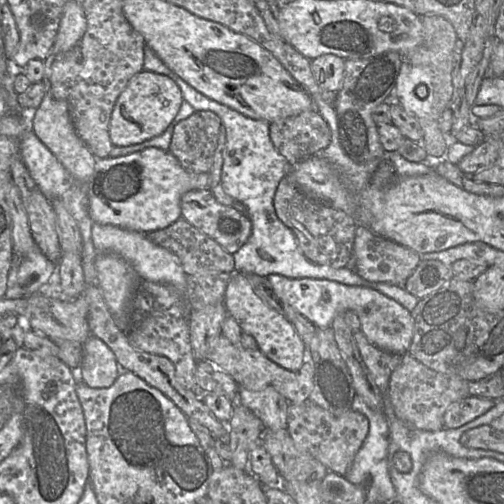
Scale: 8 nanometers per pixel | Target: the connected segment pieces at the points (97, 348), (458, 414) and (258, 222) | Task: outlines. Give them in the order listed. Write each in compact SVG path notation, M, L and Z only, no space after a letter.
M90 336L83 344L83 359L76 371L78 382L81 380L91 388L108 388L118 378L121 368L112 350L99 338Z
M469 396L452 403L443 418L444 429L459 428L487 413L496 403L483 397Z
M149 48L144 54L143 70L166 75L181 89L185 102L195 111L212 111L219 116L225 130L225 147L223 152L223 166L221 171L221 186L224 192L246 207L246 214L252 222L252 234L247 242L234 254L238 257L247 256L256 242L261 241L263 234L263 212L274 213L274 196L279 182L291 169L292 163L287 162L275 148L270 138L269 123L263 120L249 118L236 110L203 95L187 82L170 70L163 61Z

